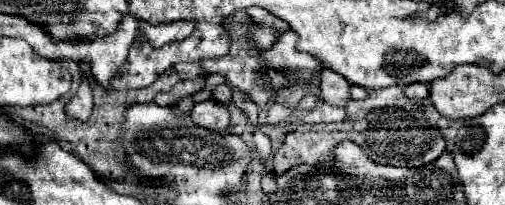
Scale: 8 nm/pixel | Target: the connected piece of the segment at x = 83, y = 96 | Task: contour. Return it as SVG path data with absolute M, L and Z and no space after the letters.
M83 82L77 90L77 96L71 98L71 102L67 104L67 114L71 118L79 118L79 120L87 120L93 108L93 94L87 82Z

